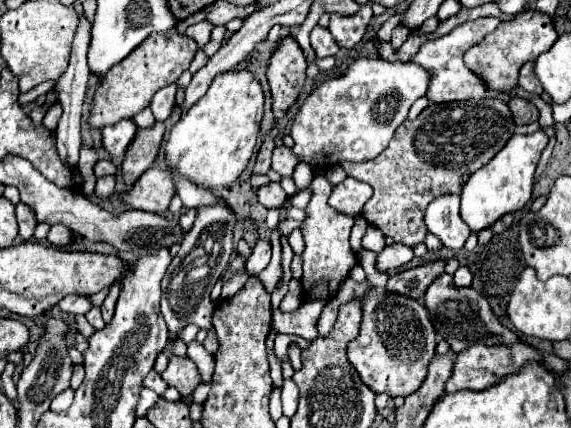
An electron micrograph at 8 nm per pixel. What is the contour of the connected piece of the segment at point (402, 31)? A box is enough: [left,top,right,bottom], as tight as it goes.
[391,26,411,50]

